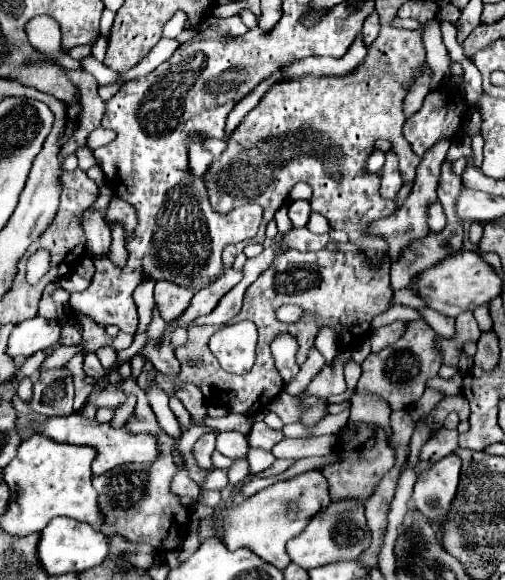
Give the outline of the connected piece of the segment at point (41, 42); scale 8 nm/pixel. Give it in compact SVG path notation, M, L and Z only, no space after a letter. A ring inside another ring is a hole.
M35 17L27 23L27 37L29 43L33 45L35 51L45 53L45 57L49 59L59 59L63 67L69 69L79 69L79 61L71 61L69 55L65 55L59 47L61 47L61 29L59 23L51 17Z

